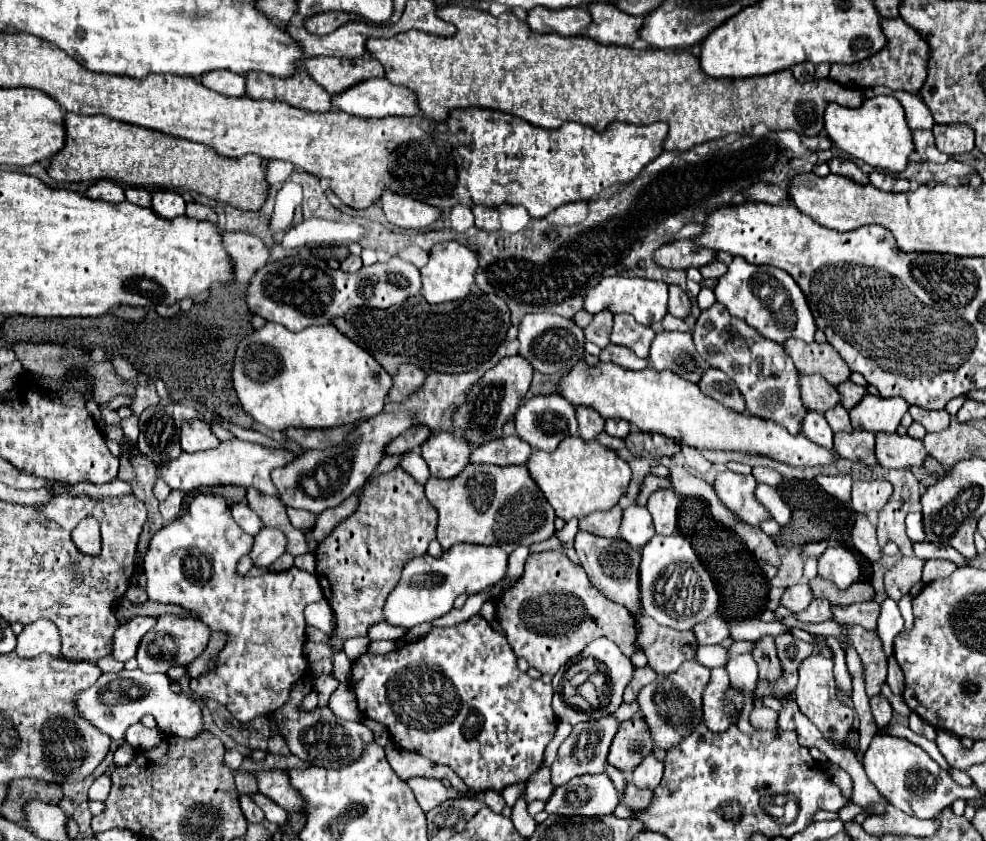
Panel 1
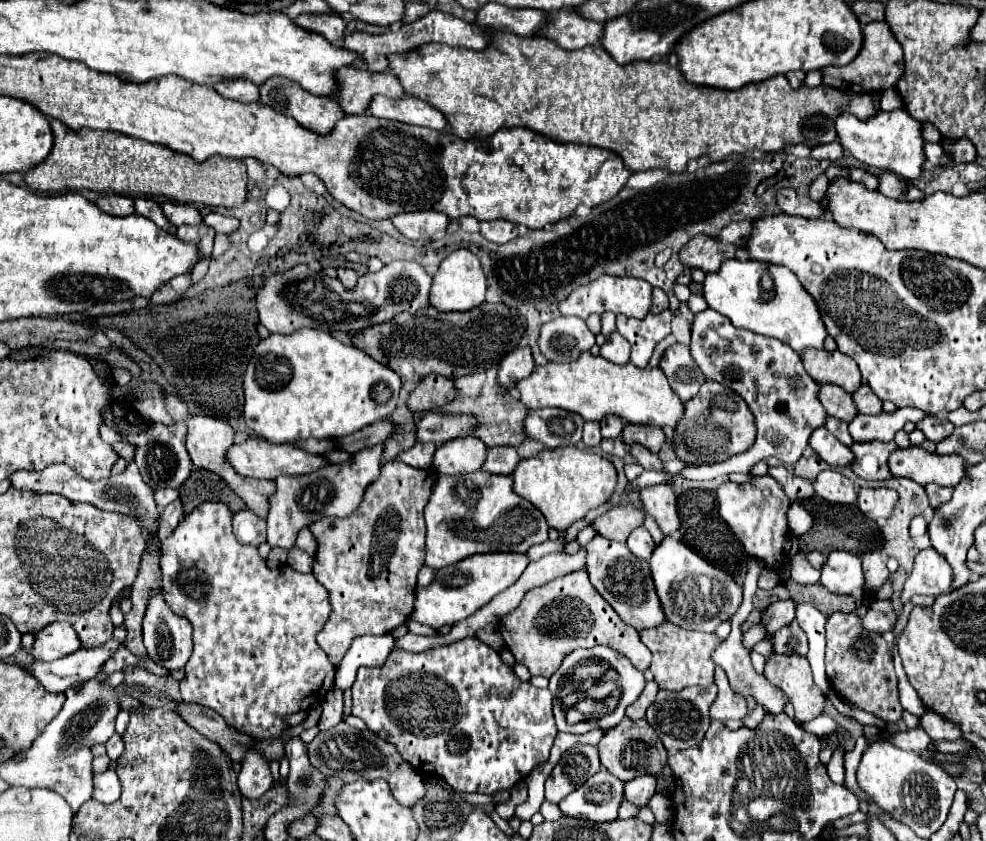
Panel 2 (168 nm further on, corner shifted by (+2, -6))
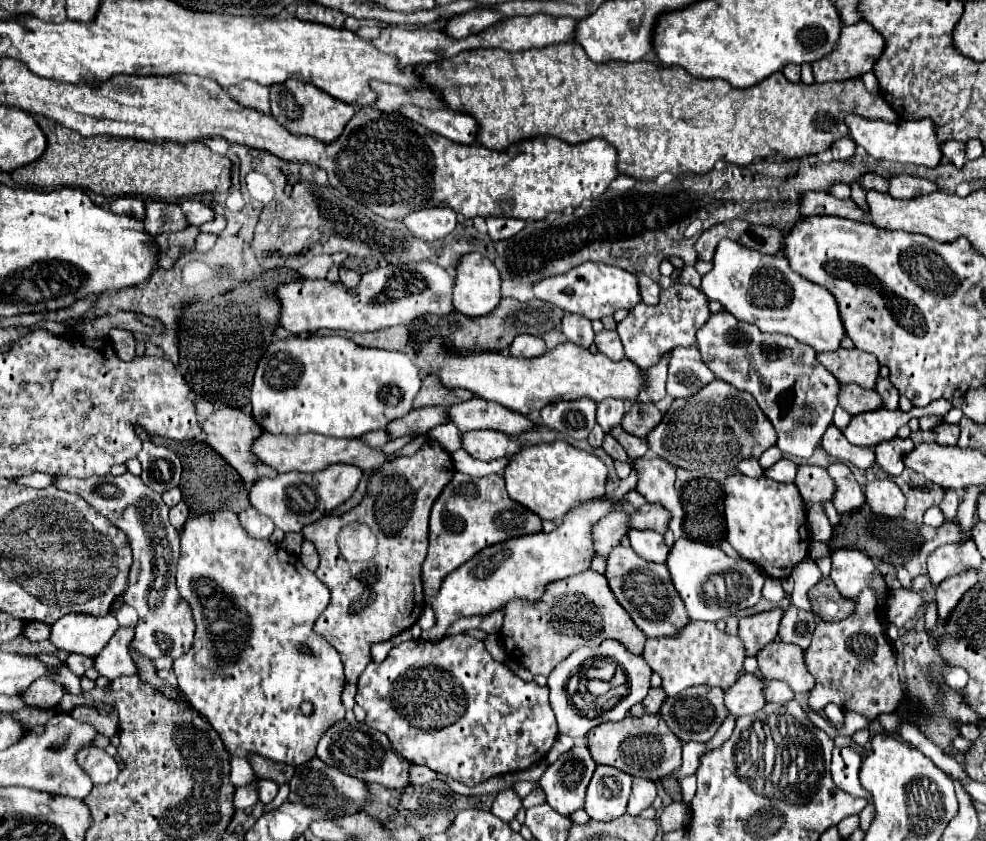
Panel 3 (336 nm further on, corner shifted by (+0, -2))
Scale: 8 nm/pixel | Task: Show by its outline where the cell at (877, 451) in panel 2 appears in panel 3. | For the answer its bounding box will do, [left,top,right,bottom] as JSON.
[874,439,914,475]

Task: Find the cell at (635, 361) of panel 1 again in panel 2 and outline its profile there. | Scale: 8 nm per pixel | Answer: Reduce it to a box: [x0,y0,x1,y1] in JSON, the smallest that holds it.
[600,331,630,365]

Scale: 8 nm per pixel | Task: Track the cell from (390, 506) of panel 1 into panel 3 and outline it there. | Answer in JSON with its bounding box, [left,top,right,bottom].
[302,441,454,683]

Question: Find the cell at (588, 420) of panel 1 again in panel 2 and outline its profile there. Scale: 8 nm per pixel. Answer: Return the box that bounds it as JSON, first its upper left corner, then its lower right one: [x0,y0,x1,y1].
[582,421,602,447]

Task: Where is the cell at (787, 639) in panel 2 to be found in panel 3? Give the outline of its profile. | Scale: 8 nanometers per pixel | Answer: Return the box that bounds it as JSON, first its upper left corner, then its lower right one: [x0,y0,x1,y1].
[780,605,816,649]

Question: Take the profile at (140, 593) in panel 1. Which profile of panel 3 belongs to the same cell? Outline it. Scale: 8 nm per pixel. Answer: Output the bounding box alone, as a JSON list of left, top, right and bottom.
[116,605,138,627]

